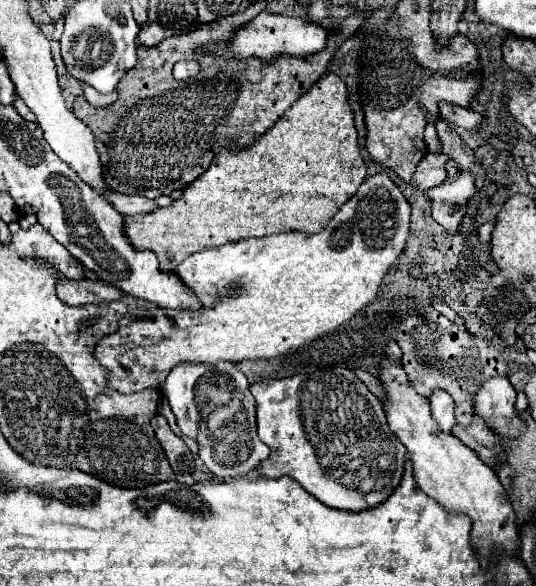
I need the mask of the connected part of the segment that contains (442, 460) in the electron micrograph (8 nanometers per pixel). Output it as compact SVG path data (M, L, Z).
M381 357L379 361L379 383L383 385L385 399L383 409L387 425L393 435L407 447L407 457L413 463L413 477L421 491L441 503L447 511L465 513L473 519L471 541L481 553L481 565L487 567L491 559L491 549L507 551L517 555L517 525L511 499L499 483L493 469L489 469L469 447L465 447L457 437L439 429L431 415L429 399L421 397L407 379L403 363L399 359Z

